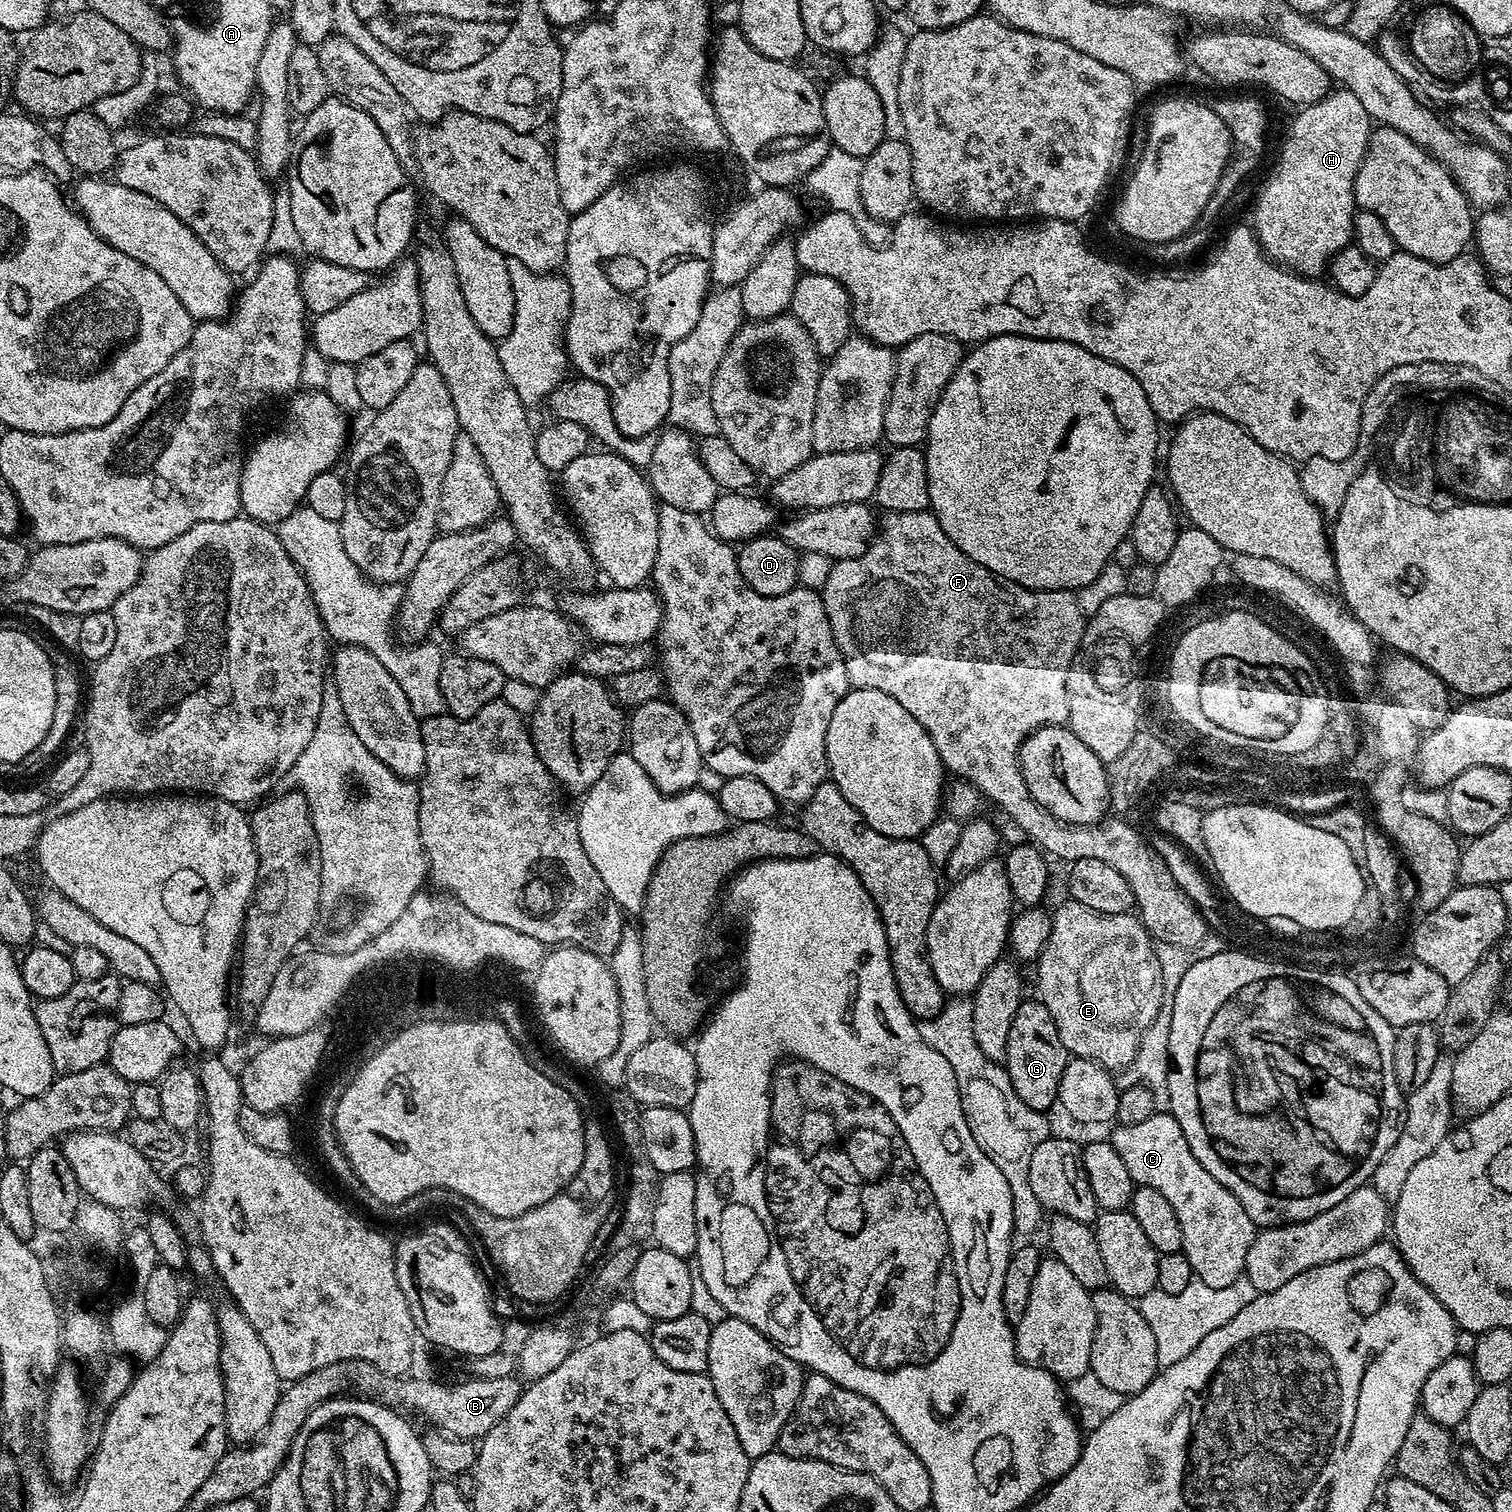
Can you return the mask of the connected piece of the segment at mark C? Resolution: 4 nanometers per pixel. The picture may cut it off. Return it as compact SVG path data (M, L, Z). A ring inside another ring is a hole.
M1157 1110L1145 1121L1137 1122L1133 1125L1120 1124L1111 1129L1110 1142L1114 1150L1118 1150L1118 1155L1122 1158L1126 1170L1130 1170L1130 1178L1133 1185L1150 1186L1158 1190L1158 1194L1166 1197L1166 1202L1177 1216L1178 1222L1182 1226L1182 1250L1186 1258L1190 1258L1192 1275L1197 1280L1206 1282L1206 1286L1230 1286L1230 1282L1241 1279L1244 1276L1244 1267L1246 1266L1246 1254L1250 1254L1250 1246L1256 1237L1258 1226L1242 1210L1242 1202L1194 1158L1190 1150L1190 1142L1186 1142L1186 1134L1182 1134L1182 1126L1172 1116L1171 1111Z

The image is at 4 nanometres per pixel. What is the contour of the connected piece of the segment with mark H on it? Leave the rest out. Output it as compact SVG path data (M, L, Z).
M1333 90L1318 102L1303 105L1297 112L1300 113L1288 128L1288 137L1276 160L1276 169L1269 174L1256 200L1254 231L1269 260L1291 268L1301 276L1320 278L1325 275L1332 255L1353 243L1352 227L1358 211L1354 178L1368 149L1368 138L1372 135L1374 122L1366 114L1362 102L1358 102L1354 94L1343 90Z

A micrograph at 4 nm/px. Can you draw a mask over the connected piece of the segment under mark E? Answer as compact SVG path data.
M1071 898L1054 908L1050 938L1034 964L1036 984L1040 987L1040 1003L1050 1010L1050 1018L1054 1018L1054 1026L1058 1026L1058 1038L1062 1038L1062 1046L1066 1046L1073 1057L1093 1060L1109 1070L1128 1067L1142 1042L1143 1032L1166 1004L1163 972L1156 957L1156 947L1139 915L1126 912L1098 914L1098 910L1090 910Z

